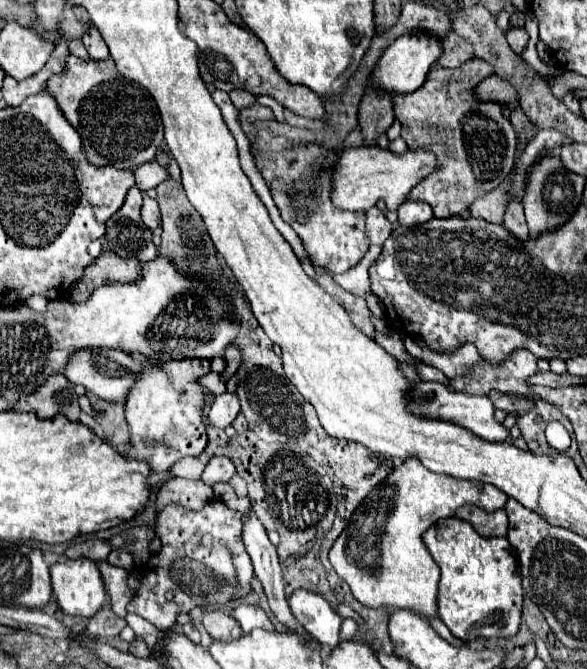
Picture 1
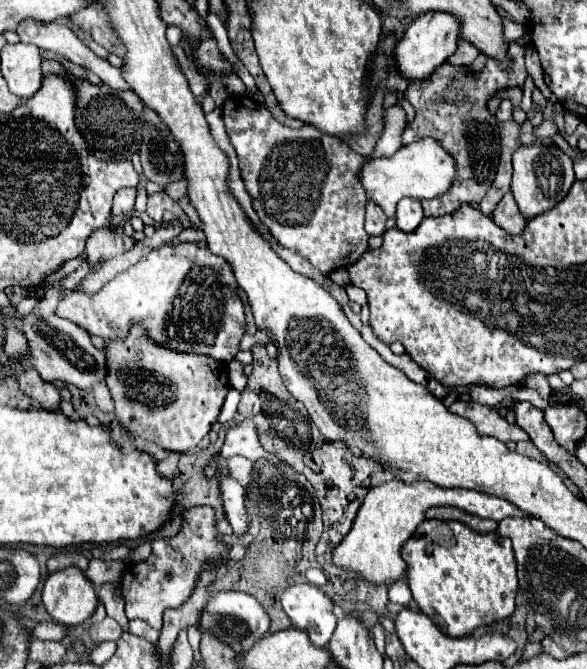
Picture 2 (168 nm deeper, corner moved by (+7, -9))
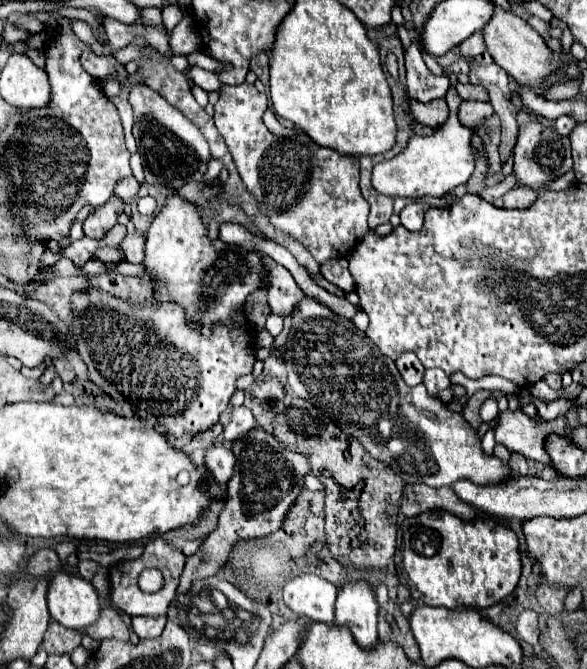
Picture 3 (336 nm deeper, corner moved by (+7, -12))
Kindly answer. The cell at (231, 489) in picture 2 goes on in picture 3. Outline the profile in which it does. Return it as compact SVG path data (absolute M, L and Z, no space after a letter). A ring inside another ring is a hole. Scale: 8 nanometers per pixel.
M210 444L206 448L206 466L210 468L214 480L218 480L218 484L228 484L232 478L232 470L234 470L234 454L230 450L230 446L222 444Z

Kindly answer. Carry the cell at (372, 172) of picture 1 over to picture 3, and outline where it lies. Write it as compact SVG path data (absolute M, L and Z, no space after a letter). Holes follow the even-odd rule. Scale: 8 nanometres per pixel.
M452 78L450 90L446 94L446 102L450 106L448 120L428 136L412 136L406 150L392 160L380 162L374 166L372 184L378 192L386 196L444 196L450 188L468 182L474 172L474 150L472 150L472 130L462 126L456 110L460 104L460 96L456 92L456 80Z

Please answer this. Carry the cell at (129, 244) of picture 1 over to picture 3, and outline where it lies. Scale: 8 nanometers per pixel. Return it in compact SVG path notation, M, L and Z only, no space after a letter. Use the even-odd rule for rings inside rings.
M128 176L128 178L122 178L122 180L116 184L114 194L118 194L118 198L122 198L124 202L130 202L130 200L136 198L138 188L140 188L138 180L136 180L134 176Z

